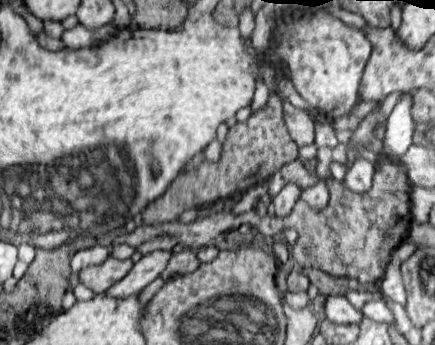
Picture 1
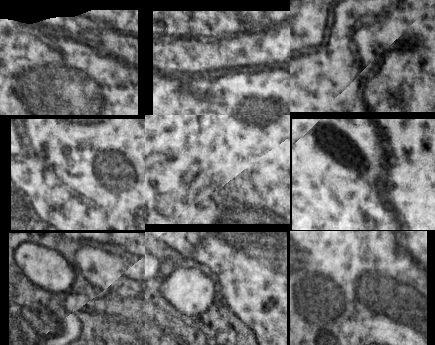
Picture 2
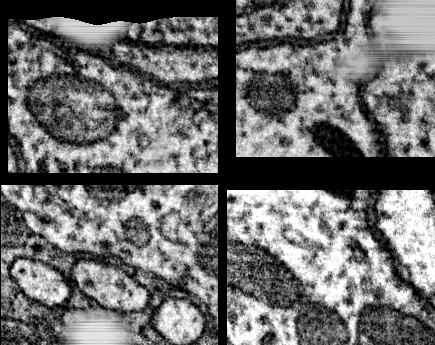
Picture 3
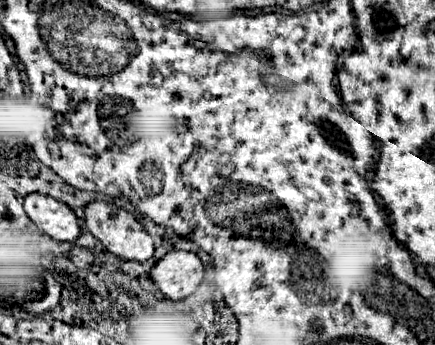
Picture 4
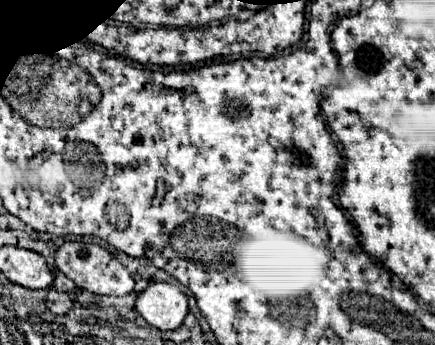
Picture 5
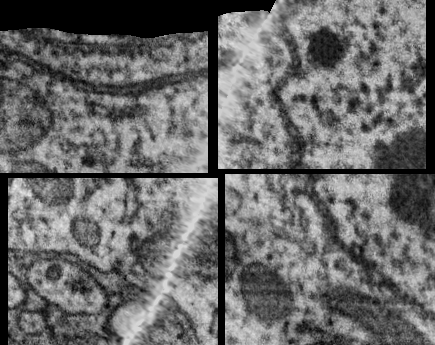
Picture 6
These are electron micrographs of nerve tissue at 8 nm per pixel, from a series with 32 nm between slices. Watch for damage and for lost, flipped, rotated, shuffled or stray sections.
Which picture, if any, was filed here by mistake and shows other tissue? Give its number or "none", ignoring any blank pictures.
1

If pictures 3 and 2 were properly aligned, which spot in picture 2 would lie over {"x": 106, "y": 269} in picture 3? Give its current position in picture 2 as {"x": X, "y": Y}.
{"x": 111, "y": 256}

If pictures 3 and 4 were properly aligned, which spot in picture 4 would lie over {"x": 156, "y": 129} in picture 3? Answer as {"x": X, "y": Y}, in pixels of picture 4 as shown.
{"x": 170, "y": 65}

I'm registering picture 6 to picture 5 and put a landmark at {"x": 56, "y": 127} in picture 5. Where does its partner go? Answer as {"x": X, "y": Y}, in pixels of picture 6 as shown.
{"x": 6, "y": 150}

